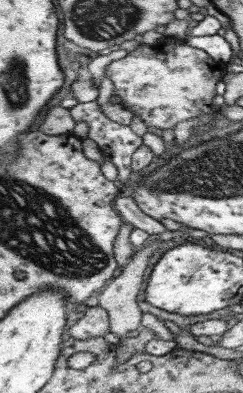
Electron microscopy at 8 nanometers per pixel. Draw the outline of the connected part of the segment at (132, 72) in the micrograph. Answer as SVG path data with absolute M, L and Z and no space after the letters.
M162 36L152 45L139 44L126 56L106 65L104 76L108 77L114 85L114 93L121 99L121 105L126 107L133 114L147 125L149 130L156 132L163 129L173 129L176 123L192 119L199 115L216 113L217 107L212 104L214 97L214 85L224 75L225 63L212 59L205 51L186 45L182 40Z

